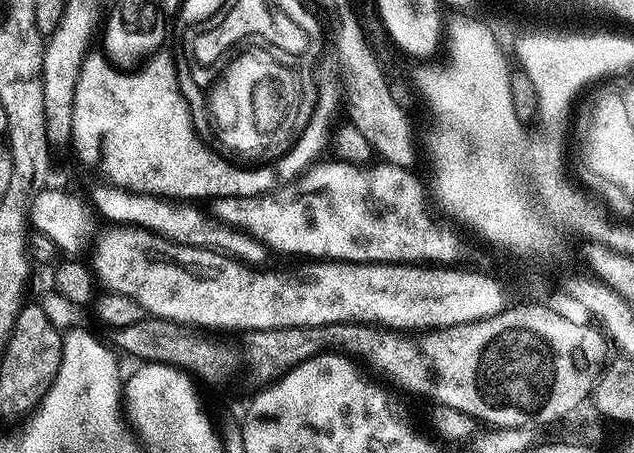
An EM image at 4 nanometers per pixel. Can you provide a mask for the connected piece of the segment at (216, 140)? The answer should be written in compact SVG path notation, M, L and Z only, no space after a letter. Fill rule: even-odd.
M234 50L231 55L231 61L218 73L213 75L211 82L215 85L215 89L206 86L205 97L203 97L203 89L197 89L188 96L189 115L193 119L193 127L197 130L198 135L213 148L214 151L220 153L223 145L231 145L237 149L251 149L261 145L261 137L257 135L255 127L253 127L253 115L251 115L251 87L255 81L259 81L263 75L279 75L281 73L281 81L285 89L297 89L297 83L293 79L293 75L285 69L279 69L277 63L263 51L251 51L251 53L239 53Z

